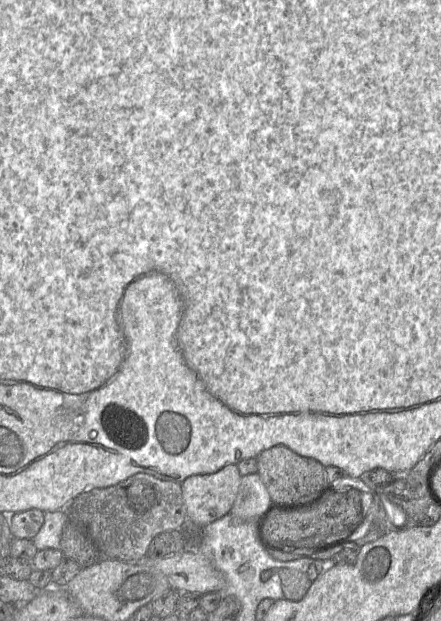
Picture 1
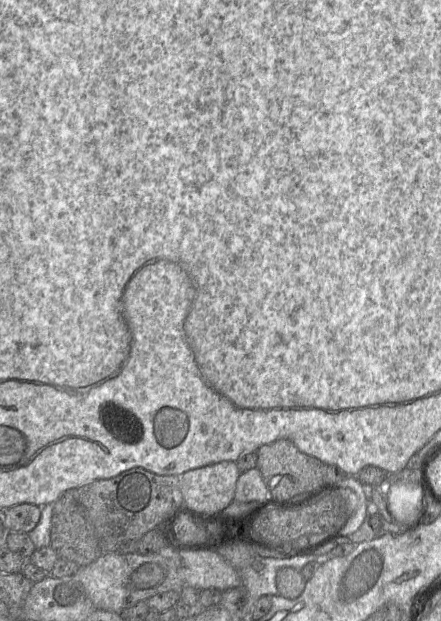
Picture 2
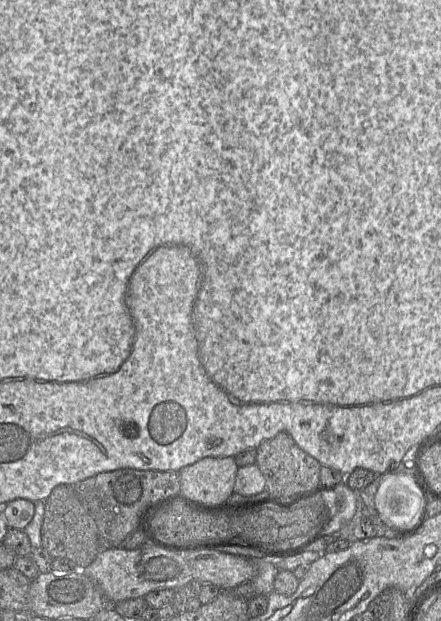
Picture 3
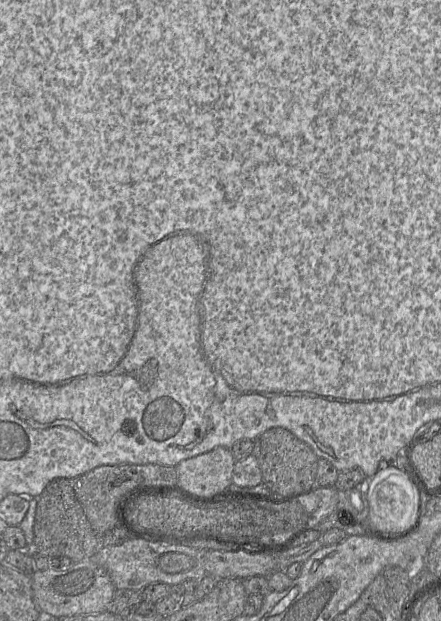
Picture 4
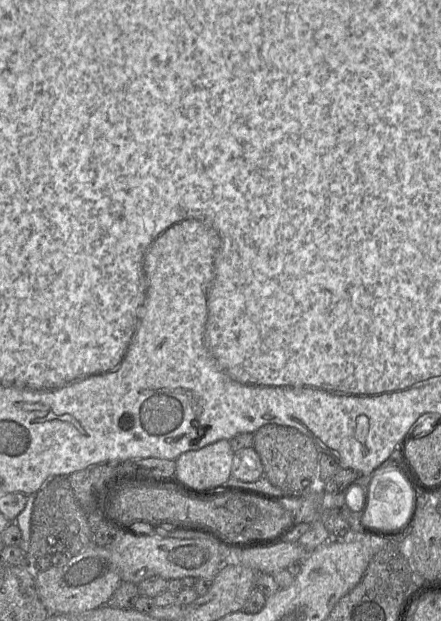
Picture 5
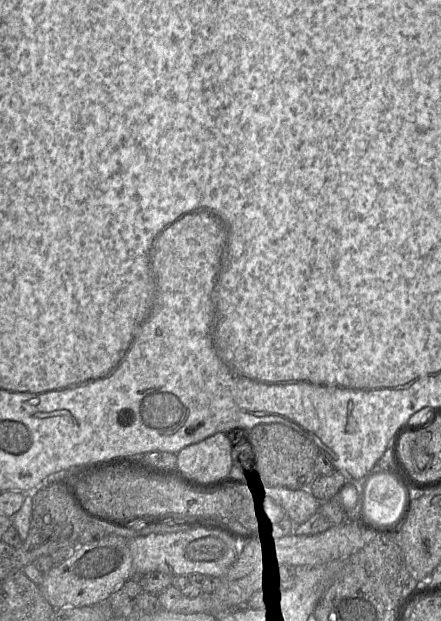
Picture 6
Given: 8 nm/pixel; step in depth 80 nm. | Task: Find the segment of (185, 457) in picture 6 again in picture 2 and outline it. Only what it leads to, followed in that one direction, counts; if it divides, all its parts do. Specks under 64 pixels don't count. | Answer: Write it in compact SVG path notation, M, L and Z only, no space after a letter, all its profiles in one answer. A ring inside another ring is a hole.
M222 461L179 475L183 511L213 520L234 500L240 473L236 462Z

